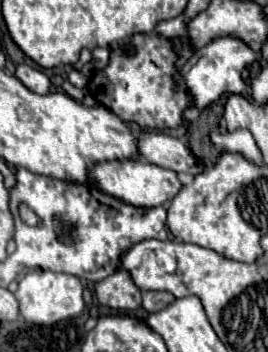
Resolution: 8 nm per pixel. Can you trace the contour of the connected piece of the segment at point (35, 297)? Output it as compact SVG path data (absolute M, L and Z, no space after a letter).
M32 270L20 280L18 290L16 290L16 300L20 304L20 314L26 322L48 326L48 324L56 324L60 320L78 318L86 308L82 292L84 292L82 282L72 274Z

